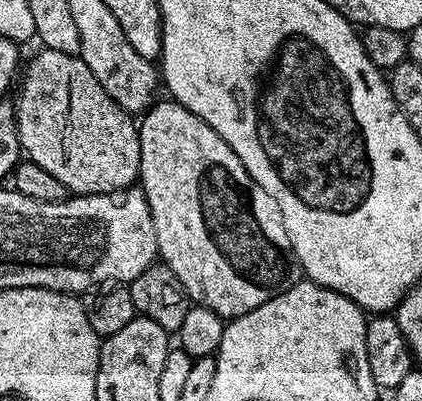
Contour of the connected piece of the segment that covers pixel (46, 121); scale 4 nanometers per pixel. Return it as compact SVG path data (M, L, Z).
M40 48L38 52L27 69L23 94L17 97L19 143L22 152L45 171L49 171L49 175L57 175L63 186L75 195L116 193L132 188L136 184L141 163L139 130L132 114L122 109L103 90L101 83L93 79L93 71L89 71L82 57L44 48Z

